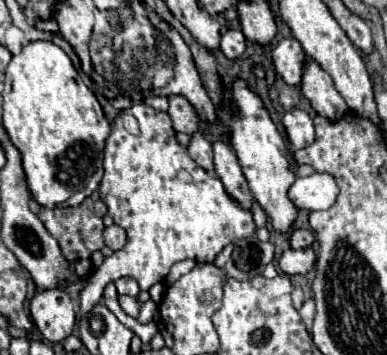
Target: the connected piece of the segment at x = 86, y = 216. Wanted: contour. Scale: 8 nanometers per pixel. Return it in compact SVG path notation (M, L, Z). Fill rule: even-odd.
M88 197L82 205L78 207L56 207L56 209L46 209L42 205L38 205L36 201L30 201L30 211L34 215L38 215L38 219L44 223L44 227L48 229L48 233L53 235L58 241L63 256L70 262L80 259L88 259L94 251L100 251L104 247L104 239L102 239L102 231L104 231L104 223L100 217L96 217L94 213L94 203Z

